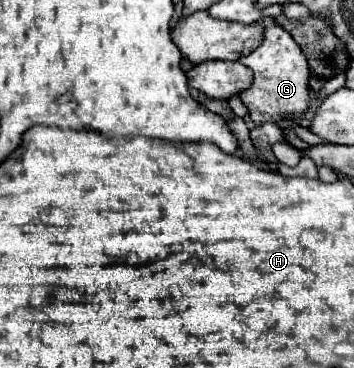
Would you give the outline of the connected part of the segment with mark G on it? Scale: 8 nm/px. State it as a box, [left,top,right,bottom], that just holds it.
[239,19,309,125]

